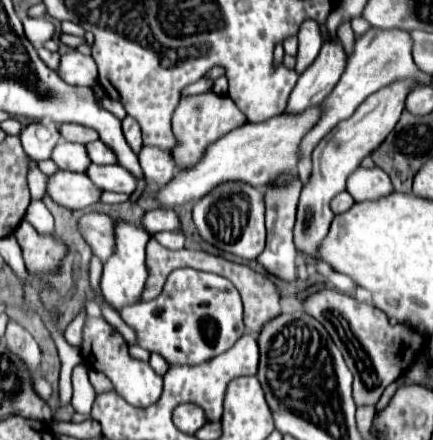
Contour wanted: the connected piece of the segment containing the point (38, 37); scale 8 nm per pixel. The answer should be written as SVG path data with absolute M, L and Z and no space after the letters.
M24 16L22 24L24 24L24 34L32 44L42 44L42 42L50 40L52 34L54 34L54 26L46 18L28 18L28 16Z

